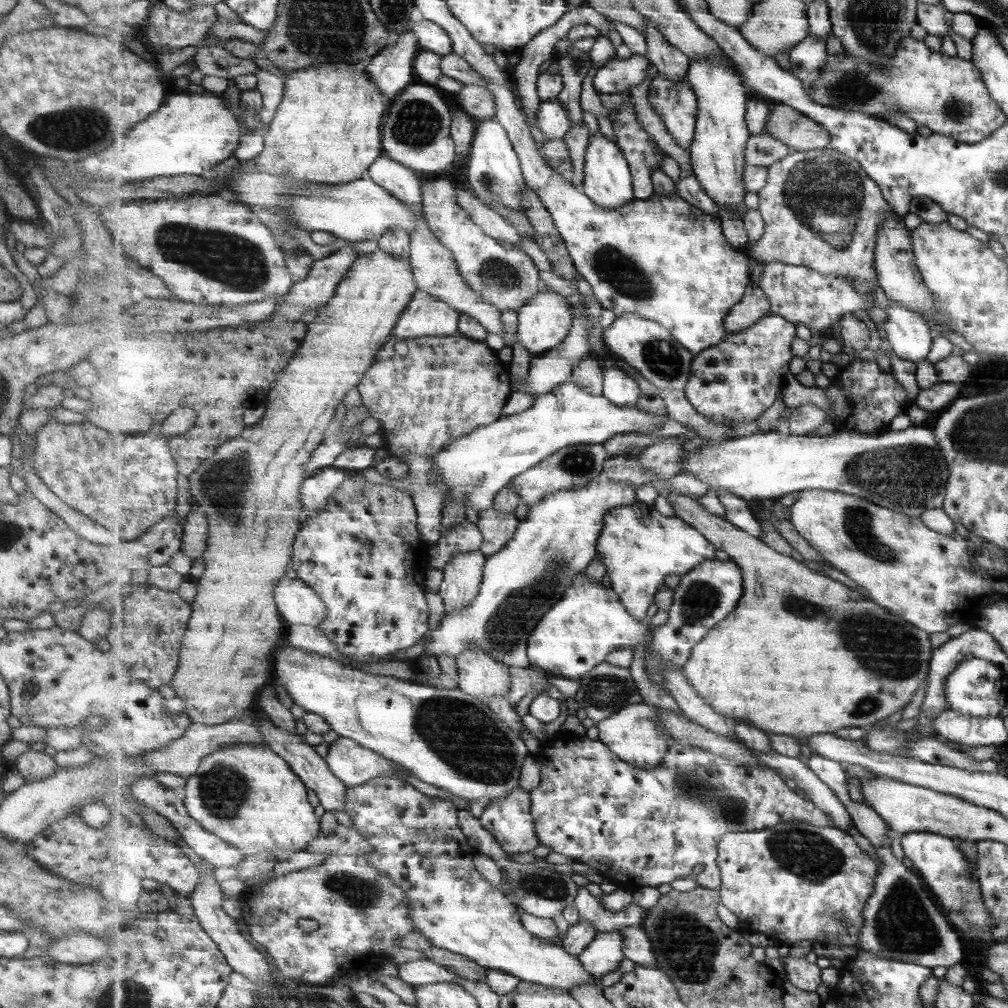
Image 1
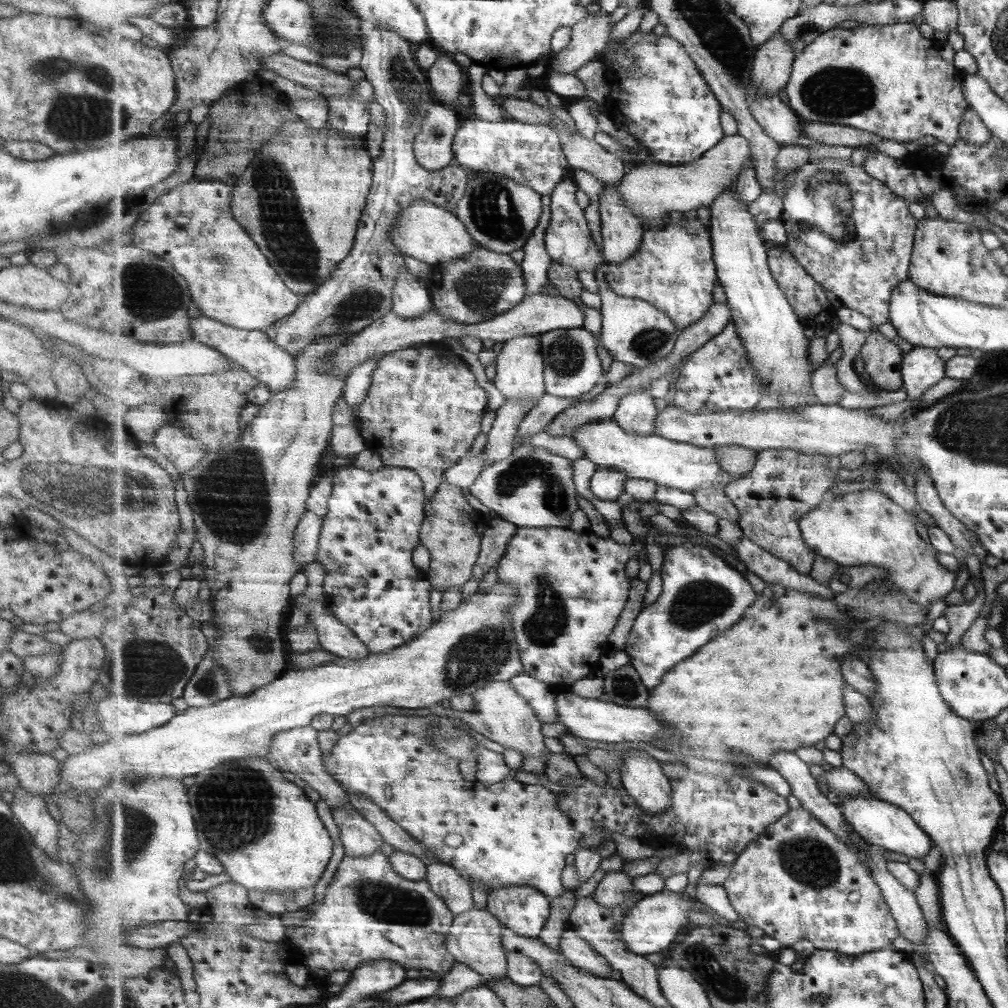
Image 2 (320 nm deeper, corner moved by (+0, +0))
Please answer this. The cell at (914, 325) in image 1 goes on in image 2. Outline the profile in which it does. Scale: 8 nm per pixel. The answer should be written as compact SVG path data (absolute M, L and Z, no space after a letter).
M913 347L905 355L902 373L907 396L914 399L946 376L945 362L937 356L937 349Z

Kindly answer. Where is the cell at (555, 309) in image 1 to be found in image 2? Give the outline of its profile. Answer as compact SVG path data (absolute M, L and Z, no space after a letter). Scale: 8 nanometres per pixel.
M540 335L519 336L507 340L496 360L496 375L493 382L505 395L506 402L540 400L546 395L545 361L542 355Z

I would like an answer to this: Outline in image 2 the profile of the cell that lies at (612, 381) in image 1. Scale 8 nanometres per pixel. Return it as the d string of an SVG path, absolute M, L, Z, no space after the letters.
M646 389L643 392L634 390L624 396L614 417L628 433L651 436L656 434L656 420L659 415L655 398Z

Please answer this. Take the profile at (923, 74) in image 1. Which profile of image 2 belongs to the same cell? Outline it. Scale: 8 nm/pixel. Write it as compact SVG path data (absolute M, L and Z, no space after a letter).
M911 21L893 22L891 25L865 25L858 24L853 29L843 27L832 28L830 31L824 32L817 40L796 57L795 65L792 70L792 77L786 86L786 94L790 107L803 120L811 122L823 122L825 124L852 126L856 129L866 130L875 133L881 139L895 140L895 142L915 142L922 141L923 136L934 136L937 142L943 142L947 146L952 147L959 140L959 124L960 116L970 109L968 101L963 98L961 92L961 83L963 73L956 69L950 63L946 63L939 55L939 44L933 38L926 39L920 34L920 29Z

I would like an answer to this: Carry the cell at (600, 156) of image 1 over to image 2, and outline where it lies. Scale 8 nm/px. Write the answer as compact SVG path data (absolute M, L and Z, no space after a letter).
M604 185L599 194L602 225L602 253L610 264L627 262L643 245L645 228L625 205L617 185Z

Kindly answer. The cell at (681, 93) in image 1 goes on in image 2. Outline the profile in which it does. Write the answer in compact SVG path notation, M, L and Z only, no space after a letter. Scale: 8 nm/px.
M637 29L616 49L600 56L600 60L612 81L610 99L618 107L613 114L652 151L658 164L685 166L703 157L726 137L721 126L724 108L693 57L677 39Z

